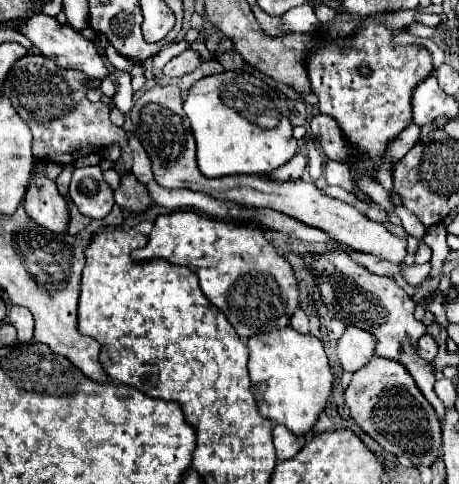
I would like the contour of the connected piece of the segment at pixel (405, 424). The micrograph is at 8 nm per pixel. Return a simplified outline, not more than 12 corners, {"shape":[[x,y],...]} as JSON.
{"shape":[[373,355],[345,405],[385,451],[431,465],[441,423],[411,373]]}

